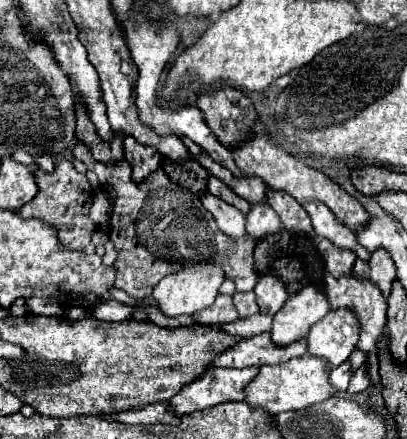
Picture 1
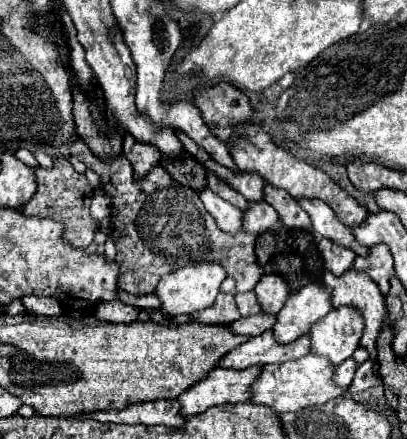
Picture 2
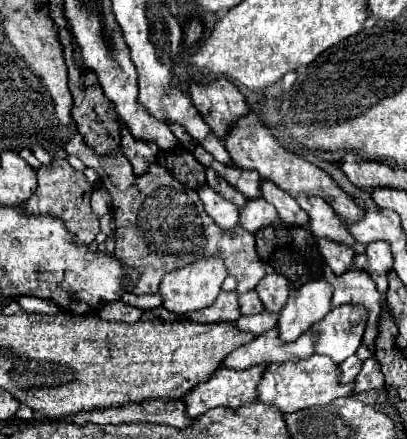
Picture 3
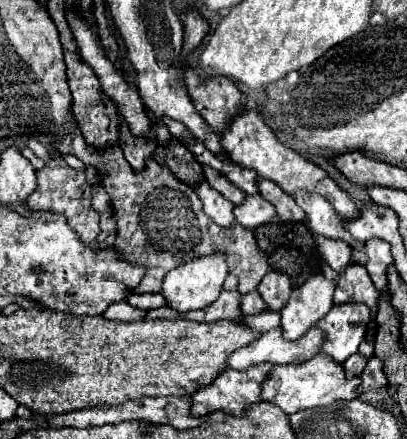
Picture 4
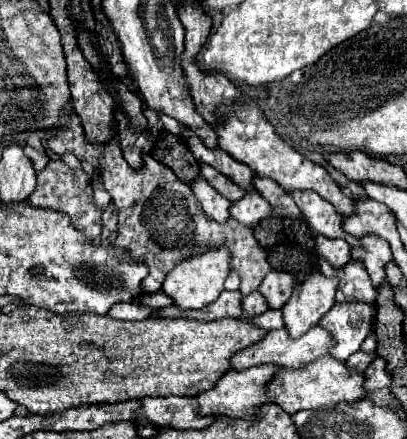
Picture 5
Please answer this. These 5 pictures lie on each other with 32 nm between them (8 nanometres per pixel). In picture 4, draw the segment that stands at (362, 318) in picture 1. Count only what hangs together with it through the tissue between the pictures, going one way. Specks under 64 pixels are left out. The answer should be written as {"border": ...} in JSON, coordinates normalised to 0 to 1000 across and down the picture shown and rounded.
{"border":[[[806,601],[791,606],[791,624],[801,633],[816,633],[826,642],[826,665],[821,665],[821,692],[835,688],[889,688],[909,702],[914,733],[904,743],[899,774],[919,770],[924,761],[924,715],[929,715],[929,688],[934,688],[934,665],[919,656],[904,620],[894,606],[860,601],[840,624],[826,624]]]}

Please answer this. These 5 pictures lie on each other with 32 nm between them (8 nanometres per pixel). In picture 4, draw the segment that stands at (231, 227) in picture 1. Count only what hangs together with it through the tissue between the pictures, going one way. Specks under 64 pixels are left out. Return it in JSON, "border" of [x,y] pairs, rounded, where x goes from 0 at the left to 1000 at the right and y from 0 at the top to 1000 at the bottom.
{"border":[[[506,415],[482,424],[482,442],[501,465],[501,483],[545,519],[565,519],[580,497],[575,497],[575,465],[550,456],[550,446],[541,446],[541,437],[531,437],[526,428],[516,428]]]}

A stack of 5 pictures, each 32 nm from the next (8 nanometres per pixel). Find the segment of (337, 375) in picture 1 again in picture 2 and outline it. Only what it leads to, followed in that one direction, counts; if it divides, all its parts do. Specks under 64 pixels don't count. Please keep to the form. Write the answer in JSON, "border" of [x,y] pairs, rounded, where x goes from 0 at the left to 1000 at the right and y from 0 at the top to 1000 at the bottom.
{"border":[[[865,815],[845,820],[845,825],[826,838],[826,847],[821,847],[821,875],[835,879],[835,884],[855,884],[860,870],[865,870],[870,847],[875,847],[875,825],[870,825]]]}

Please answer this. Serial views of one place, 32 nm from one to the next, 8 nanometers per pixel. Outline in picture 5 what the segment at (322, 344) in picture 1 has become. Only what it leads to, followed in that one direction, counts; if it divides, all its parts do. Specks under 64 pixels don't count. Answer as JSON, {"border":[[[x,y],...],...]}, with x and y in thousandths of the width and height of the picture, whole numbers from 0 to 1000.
{"border":[[[894,688],[821,692],[816,706],[781,733],[811,756],[821,784],[806,793],[826,820],[850,820],[860,806],[885,797],[894,770],[914,756],[924,702]]]}

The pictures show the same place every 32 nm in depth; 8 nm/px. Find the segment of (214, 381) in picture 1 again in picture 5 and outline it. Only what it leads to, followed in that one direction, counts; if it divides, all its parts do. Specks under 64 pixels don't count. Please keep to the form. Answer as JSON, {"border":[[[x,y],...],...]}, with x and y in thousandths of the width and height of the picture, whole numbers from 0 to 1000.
{"border":[[[639,829],[609,843],[560,843],[516,888],[501,888],[482,902],[486,911],[486,943],[491,948],[521,948],[521,943],[550,943],[570,952],[619,952],[624,929],[663,916],[649,897],[654,870],[673,856],[678,834],[673,829]]]}

